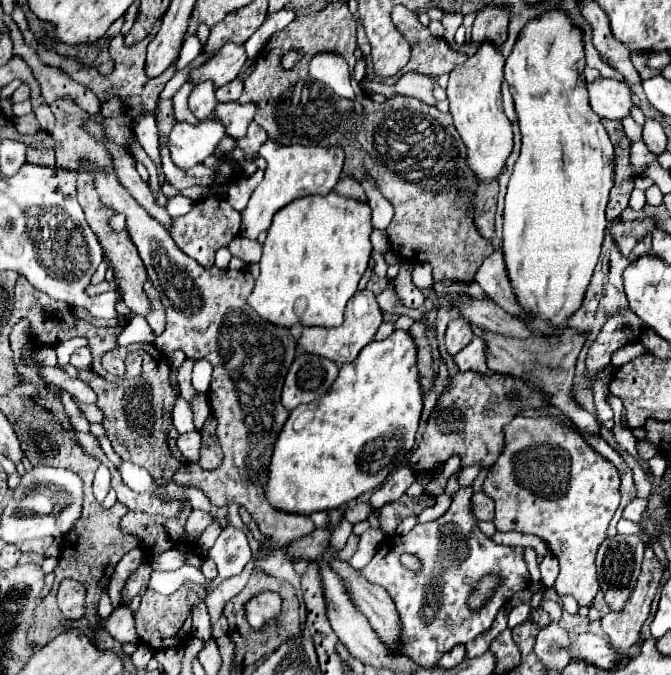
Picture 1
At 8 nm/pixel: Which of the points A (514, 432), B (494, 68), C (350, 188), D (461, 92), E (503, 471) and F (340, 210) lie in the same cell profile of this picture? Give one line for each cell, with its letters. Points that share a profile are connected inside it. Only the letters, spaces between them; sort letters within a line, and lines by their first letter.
A E
B D
C
F

